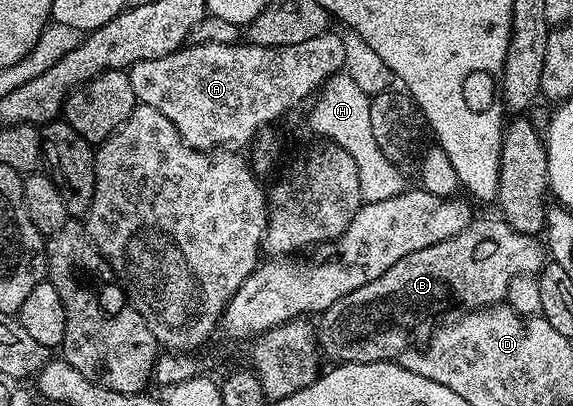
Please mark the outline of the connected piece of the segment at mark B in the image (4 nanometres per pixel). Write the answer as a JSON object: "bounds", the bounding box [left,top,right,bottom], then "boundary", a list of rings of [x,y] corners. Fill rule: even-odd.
{"bounds":[316,218,547,364],"boundary":[[[501,218],[471,219],[460,234],[400,258],[380,278],[372,278],[368,286],[344,294],[340,302],[321,313],[322,325],[316,328],[321,351],[343,364],[397,361],[402,353],[429,341],[436,331],[434,319],[441,312],[457,304],[462,310],[477,310],[503,303],[512,278],[541,272],[547,260],[538,236],[512,230]]]}

